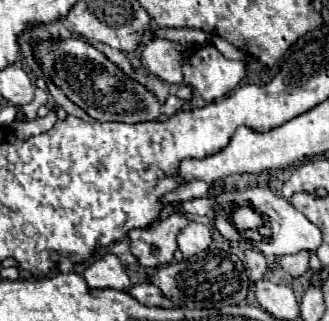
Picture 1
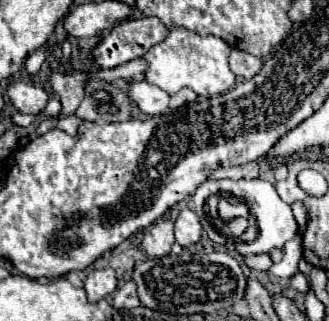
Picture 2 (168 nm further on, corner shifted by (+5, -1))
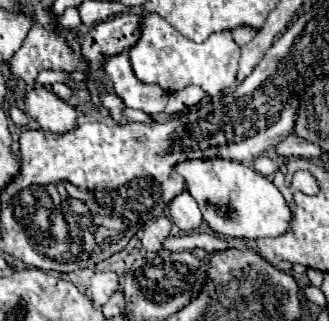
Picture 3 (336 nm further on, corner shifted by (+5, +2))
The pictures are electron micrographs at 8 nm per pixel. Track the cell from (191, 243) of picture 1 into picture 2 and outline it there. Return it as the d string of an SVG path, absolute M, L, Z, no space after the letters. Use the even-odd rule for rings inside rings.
M184 207L176 219L176 225L174 225L174 233L176 233L176 241L182 245L182 247L188 247L192 243L198 243L200 241L200 235L202 235L202 225L196 217L196 213L188 207Z

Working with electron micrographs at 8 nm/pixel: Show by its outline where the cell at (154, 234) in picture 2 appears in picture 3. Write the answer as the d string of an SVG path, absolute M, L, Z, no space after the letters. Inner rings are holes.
M156 218L144 224L144 232L142 232L142 246L148 252L160 252L162 250L162 242L168 238L172 228L172 222L168 218Z

